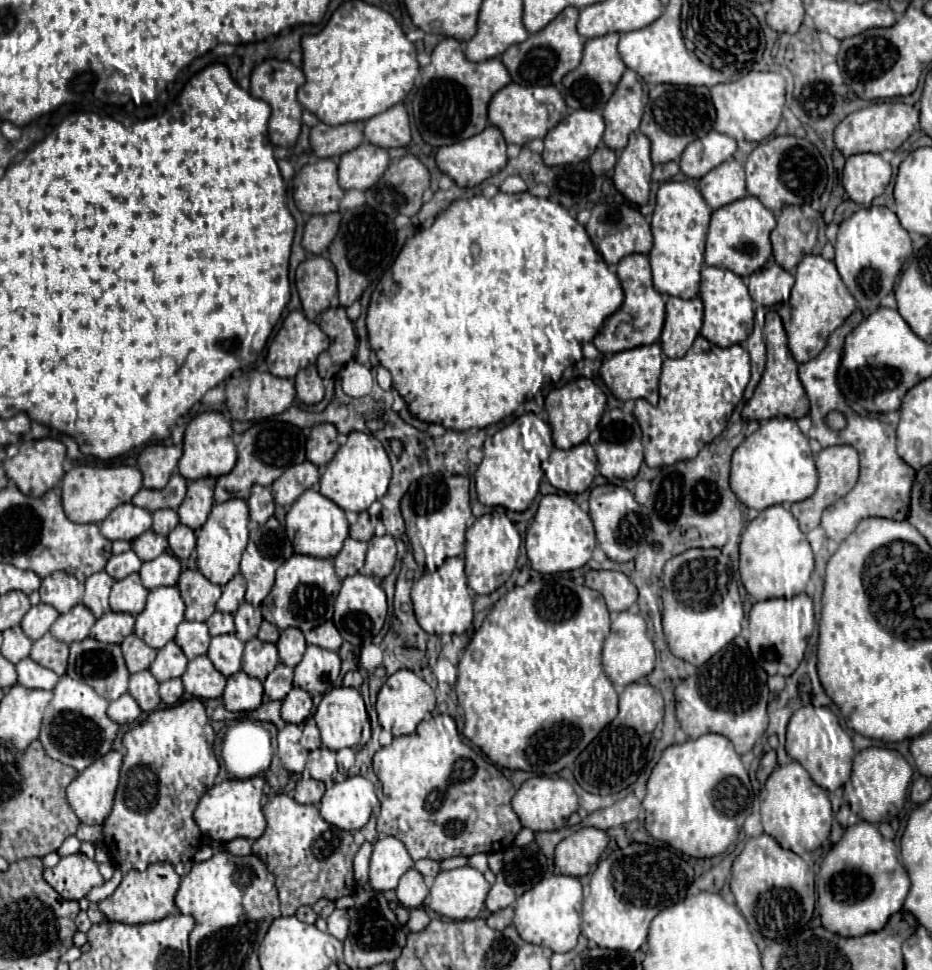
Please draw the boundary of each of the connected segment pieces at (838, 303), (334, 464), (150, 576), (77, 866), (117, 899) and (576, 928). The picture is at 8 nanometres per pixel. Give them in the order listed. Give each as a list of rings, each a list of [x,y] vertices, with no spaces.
[[[805,256],[797,266],[795,286],[791,288],[791,328],[787,332],[787,338],[793,358],[799,364],[815,358],[823,350],[827,336],[851,316],[855,306],[855,298],[841,282],[841,276],[837,274],[833,262],[825,260],[823,256]]]
[[[351,432],[347,442],[337,450],[333,460],[327,464],[325,474],[321,476],[321,494],[333,500],[345,512],[363,512],[375,500],[381,500],[387,492],[391,480],[391,464],[383,444],[365,432]]]
[[[163,552],[155,560],[143,562],[139,576],[141,576],[143,586],[147,590],[151,590],[151,588],[157,588],[157,586],[175,586],[179,572],[181,572],[179,560],[173,554]]]
[[[83,852],[65,856],[57,866],[45,868],[43,878],[65,900],[81,900],[93,886],[101,886],[105,882],[99,874],[97,862],[87,858]]]
[[[157,862],[147,870],[131,870],[123,876],[117,890],[101,900],[97,906],[105,914],[105,918],[123,922],[123,924],[143,924],[143,922],[157,922],[175,912],[175,892],[179,888],[179,874],[173,870],[169,862]]]
[[[553,874],[527,890],[521,898],[517,898],[513,926],[525,942],[549,948],[551,952],[569,952],[577,946],[577,938],[581,932],[581,906],[583,890],[579,880],[573,876]]]

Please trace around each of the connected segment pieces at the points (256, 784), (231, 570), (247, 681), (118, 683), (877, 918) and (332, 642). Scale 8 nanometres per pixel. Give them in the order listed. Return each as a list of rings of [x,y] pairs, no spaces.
[[[257,776],[247,780],[225,780],[221,784],[215,784],[211,790],[207,790],[201,796],[199,806],[193,814],[201,832],[213,840],[223,840],[223,842],[229,842],[235,838],[257,840],[265,832],[265,816],[261,810],[263,784],[265,780]]]
[[[231,498],[223,504],[215,504],[209,512],[205,526],[197,532],[197,568],[213,584],[225,586],[235,574],[239,574],[241,554],[247,546],[249,508],[243,500]]]
[[[243,670],[227,678],[223,692],[223,704],[231,712],[251,712],[259,708],[263,698],[263,684],[257,678],[247,676]]]
[[[85,638],[81,642],[69,644],[69,648],[71,648],[71,654],[69,654],[67,674],[73,680],[79,680],[79,682],[85,682],[85,684],[93,686],[95,692],[101,694],[103,698],[107,698],[109,702],[111,700],[117,700],[121,694],[127,692],[129,670],[125,666],[121,648],[117,644],[103,644],[103,642],[97,642],[93,638]]]
[[[865,820],[845,830],[843,838],[825,856],[817,876],[823,928],[841,936],[865,936],[881,930],[889,916],[903,908],[907,892],[909,876],[897,860],[895,844],[883,838],[875,824],[871,826]]]
[[[325,622],[317,628],[313,628],[311,632],[305,634],[305,638],[307,638],[307,644],[315,644],[315,646],[321,646],[321,648],[327,648],[333,652],[337,652],[343,644],[343,638],[337,632],[337,628],[333,626],[333,622]]]

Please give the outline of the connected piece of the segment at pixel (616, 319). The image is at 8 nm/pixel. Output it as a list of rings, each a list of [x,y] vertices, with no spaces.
[[[629,254],[617,264],[617,276],[623,286],[625,300],[619,306],[617,312],[613,312],[609,318],[605,318],[603,326],[593,338],[593,344],[599,352],[611,354],[621,350],[631,350],[633,346],[643,344],[655,344],[659,342],[663,322],[665,322],[665,300],[663,296],[653,288],[651,280],[651,266],[647,254]]]

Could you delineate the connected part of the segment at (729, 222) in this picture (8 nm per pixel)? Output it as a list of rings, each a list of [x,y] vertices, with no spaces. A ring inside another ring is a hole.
[[[745,196],[735,200],[727,206],[713,210],[711,226],[707,232],[707,246],[705,246],[705,264],[727,268],[737,276],[745,278],[765,266],[771,258],[771,240],[769,234],[775,228],[775,216],[767,210],[757,198]]]

